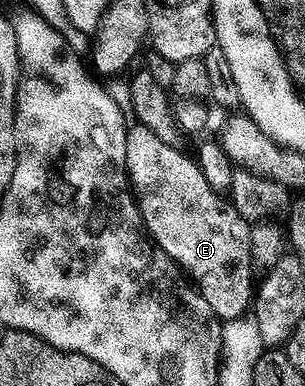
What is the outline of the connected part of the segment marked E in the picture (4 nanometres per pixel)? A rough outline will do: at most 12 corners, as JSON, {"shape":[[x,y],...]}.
{"shape":[[138,123],[145,233],[215,319],[254,300],[252,224],[195,159]]}

